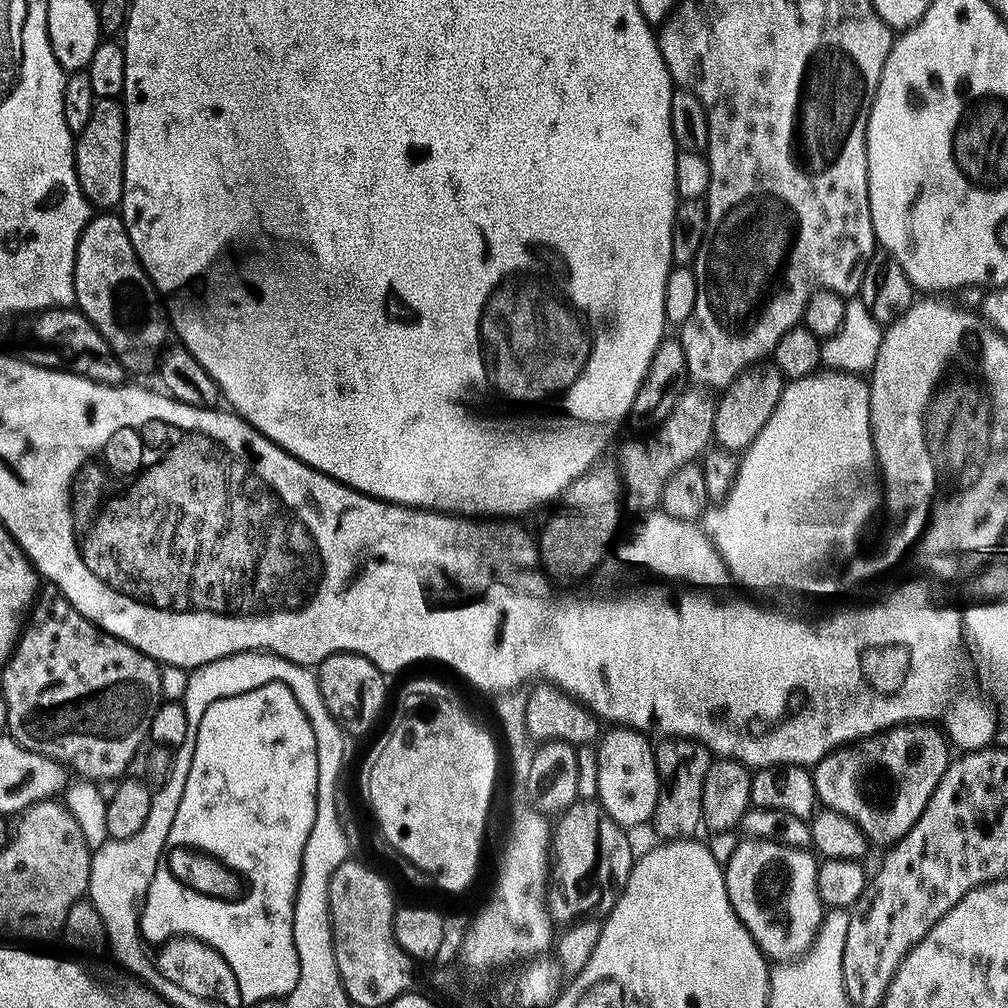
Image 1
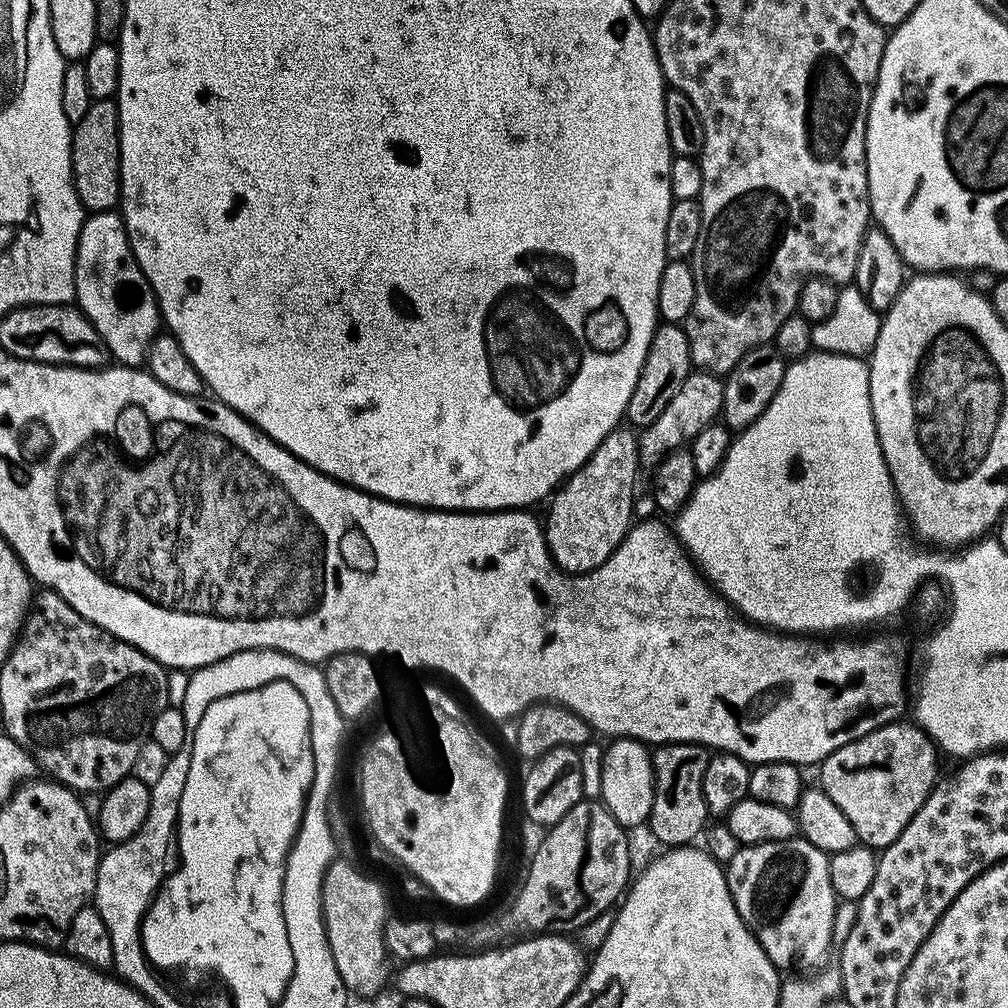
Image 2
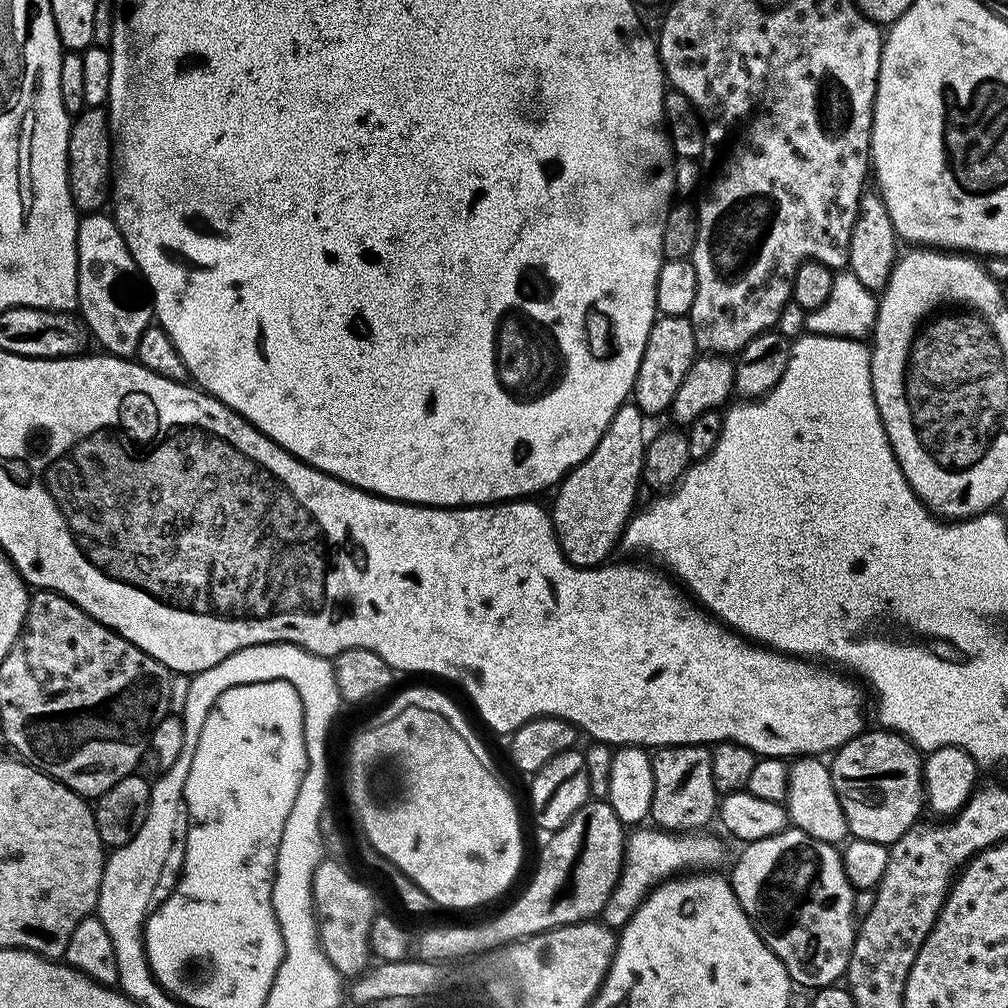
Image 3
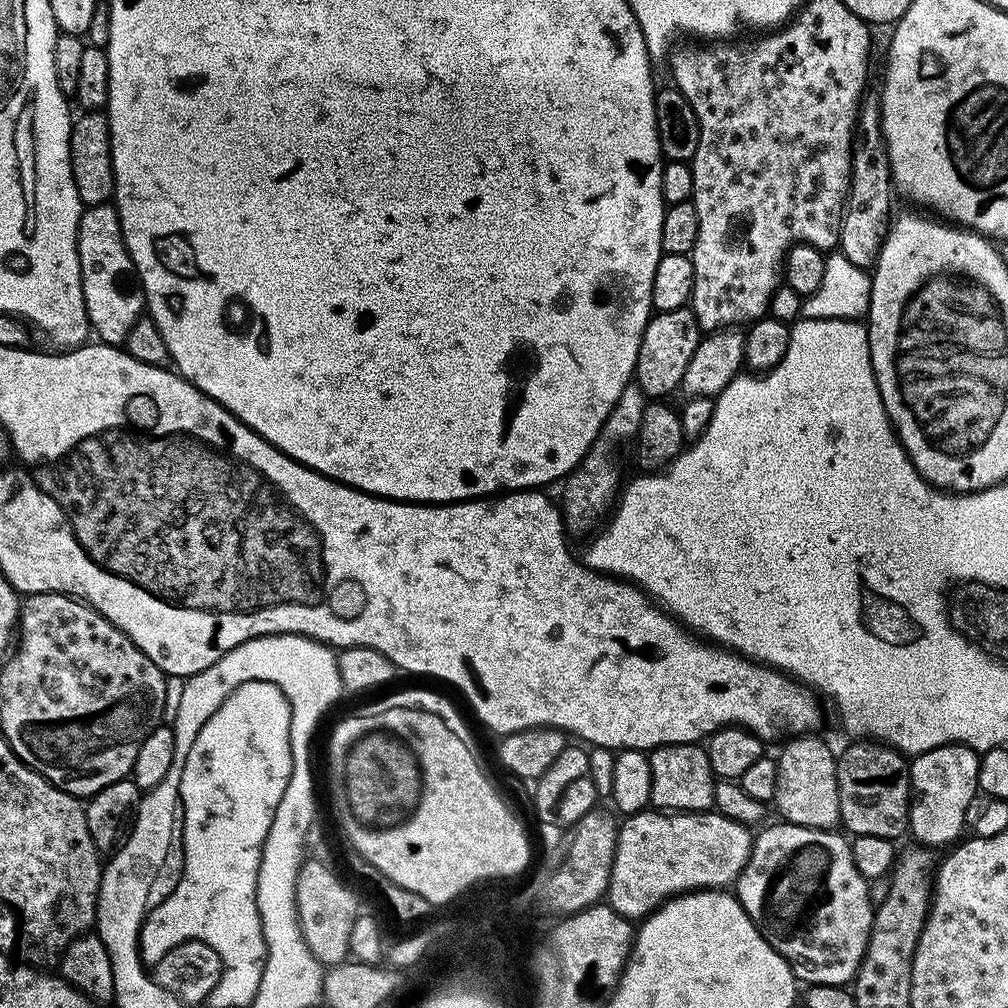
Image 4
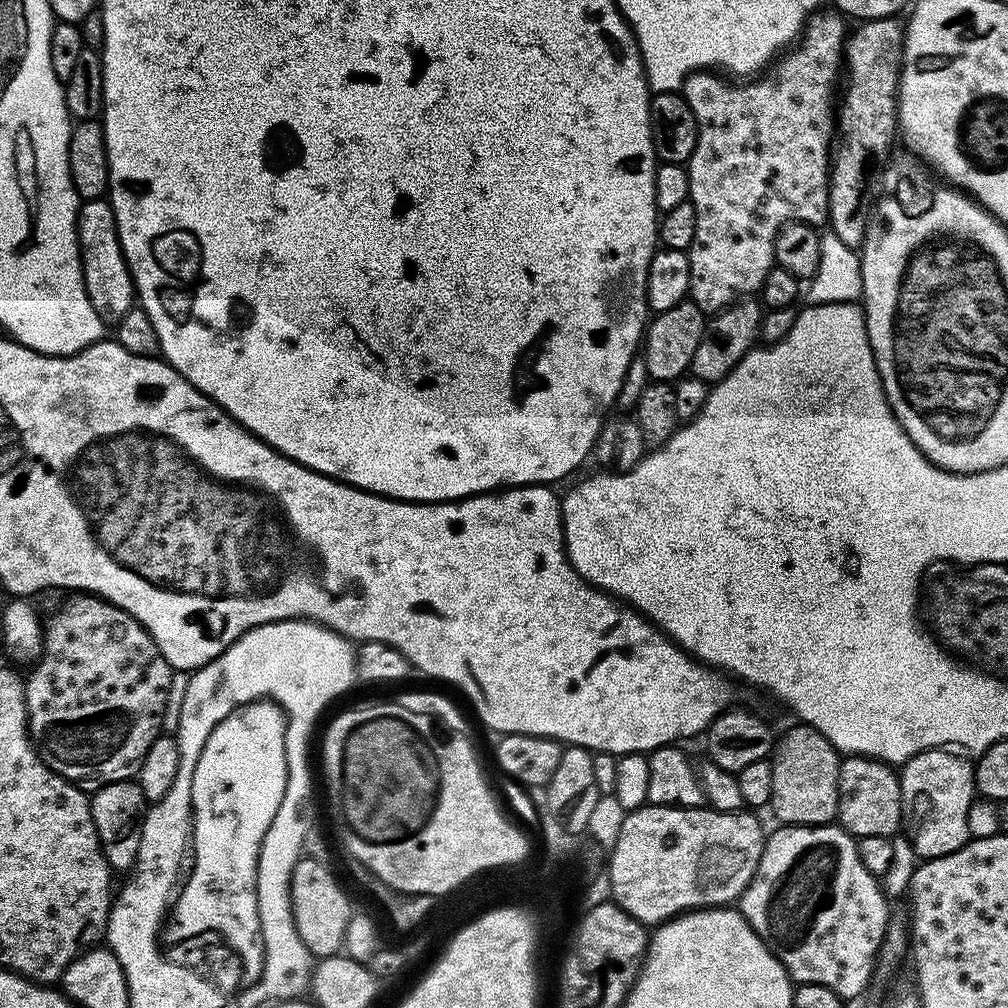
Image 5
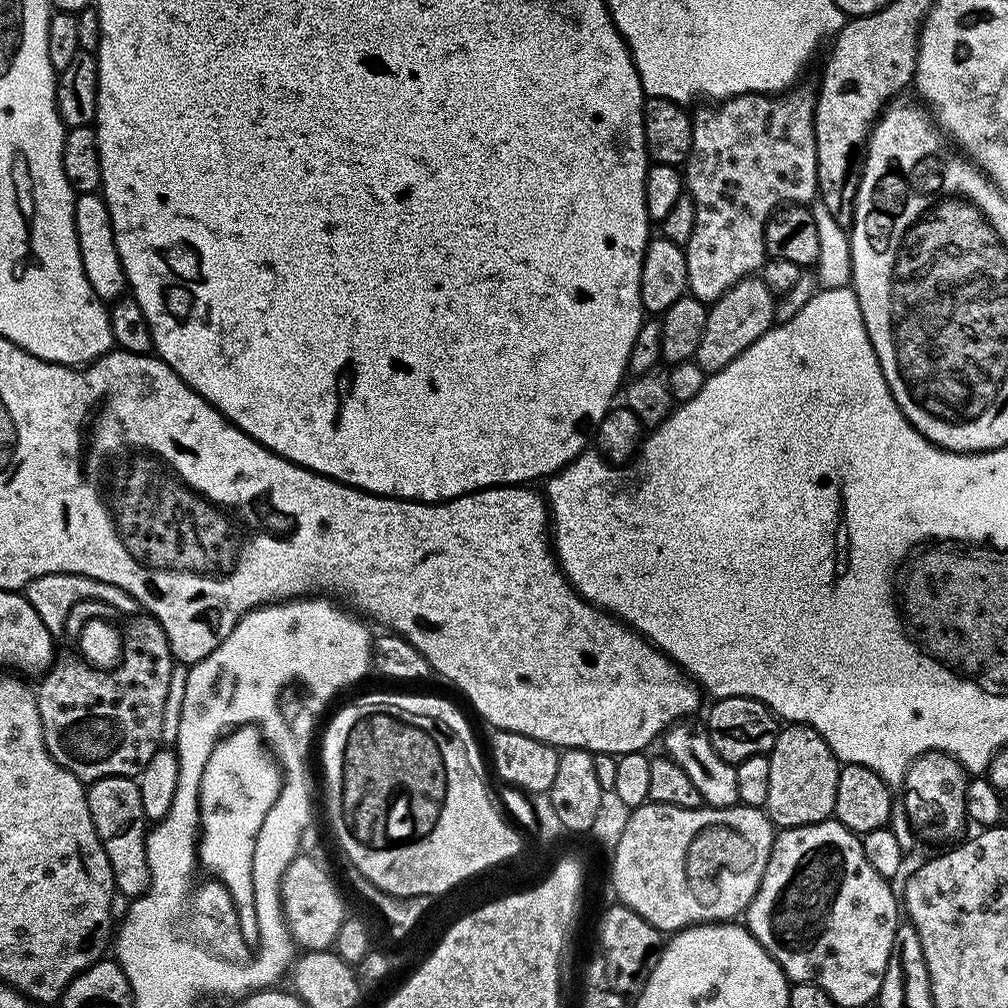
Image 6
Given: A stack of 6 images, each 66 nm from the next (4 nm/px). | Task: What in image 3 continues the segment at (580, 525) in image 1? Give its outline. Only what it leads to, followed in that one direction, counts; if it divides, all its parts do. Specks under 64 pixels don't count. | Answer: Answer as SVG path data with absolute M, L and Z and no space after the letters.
M635 402L624 403L614 414L614 418L610 418L610 426L606 426L594 450L590 450L588 457L577 468L573 468L555 489L556 497L553 498L552 504L550 503L550 523L556 532L562 554L574 566L597 567L605 563L611 557L608 555L615 550L616 544L618 548L621 543L624 527L632 519L634 509L637 507L636 495L642 491L641 476L646 445L644 423L646 417L642 409Z

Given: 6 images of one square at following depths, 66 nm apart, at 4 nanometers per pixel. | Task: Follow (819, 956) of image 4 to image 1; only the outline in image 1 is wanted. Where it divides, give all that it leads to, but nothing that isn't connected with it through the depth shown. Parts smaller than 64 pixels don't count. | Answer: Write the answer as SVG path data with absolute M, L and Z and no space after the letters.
M774 840L741 841L724 868L726 890L738 918L765 957L787 962L803 956L815 942L826 911L818 894L817 857L807 848L791 848Z

